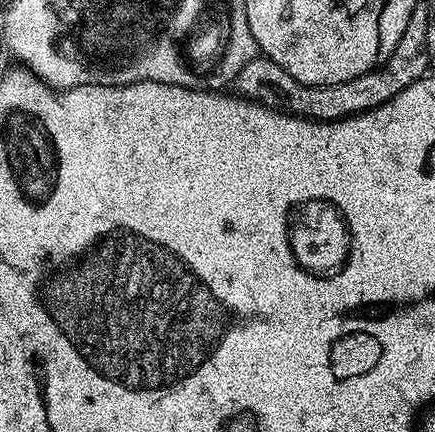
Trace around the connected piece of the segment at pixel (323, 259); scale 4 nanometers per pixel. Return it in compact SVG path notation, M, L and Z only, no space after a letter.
M295 197L295 201L283 209L283 245L287 245L287 257L291 257L291 265L295 265L303 277L311 277L311 281L335 281L335 277L343 277L343 273L351 269L355 229L351 229L351 217L339 217L342 201L337 199L335 211L331 197Z

